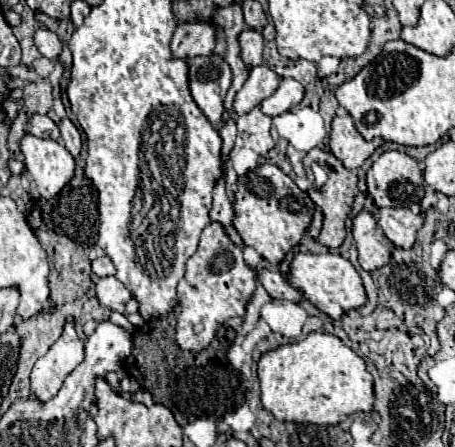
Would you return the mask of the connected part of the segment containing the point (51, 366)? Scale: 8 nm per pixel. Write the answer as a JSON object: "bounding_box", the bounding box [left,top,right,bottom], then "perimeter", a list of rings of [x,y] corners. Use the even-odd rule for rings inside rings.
{"bounding_box":[32,318,84,400],"perimeter":[[[66,318],[62,336],[50,346],[50,350],[38,358],[32,368],[32,394],[38,400],[50,400],[62,386],[64,378],[84,358],[84,344],[74,332],[74,318]]]}

